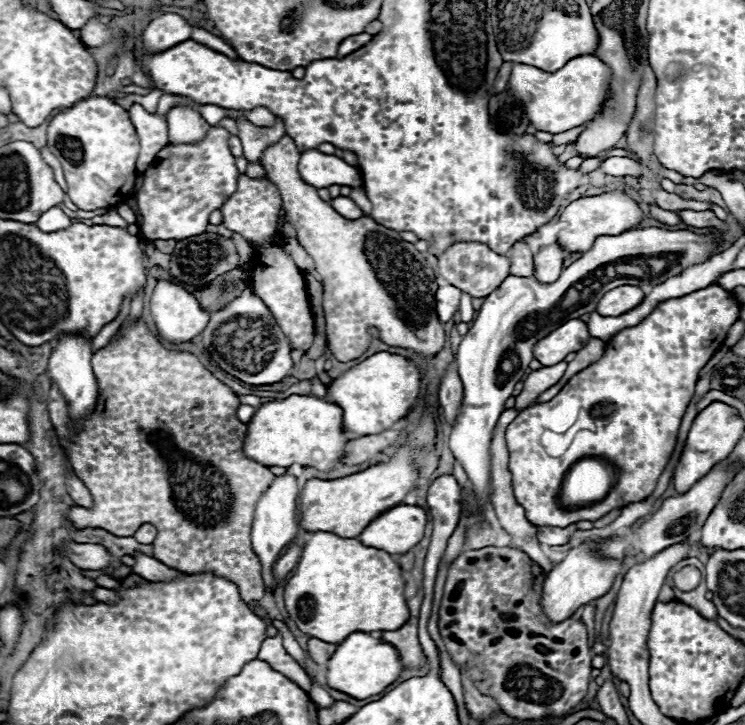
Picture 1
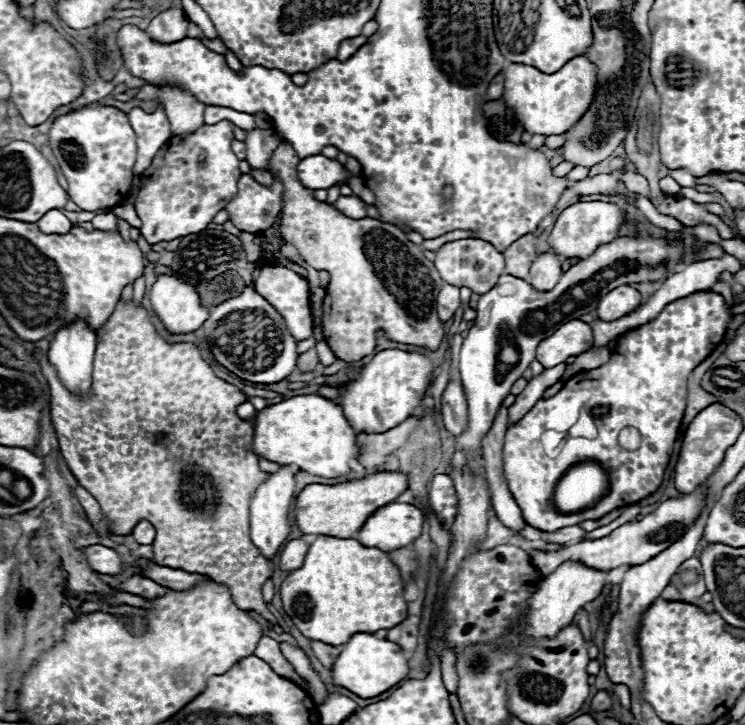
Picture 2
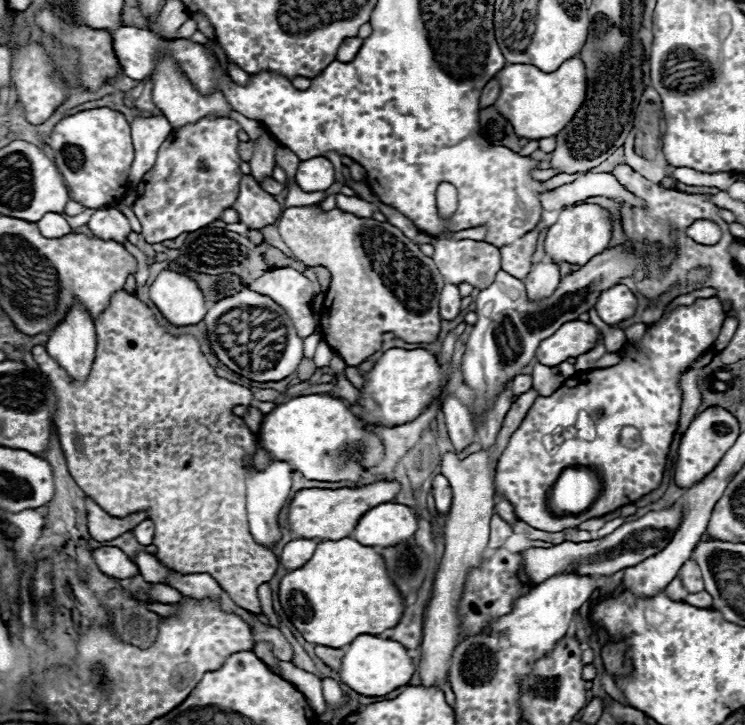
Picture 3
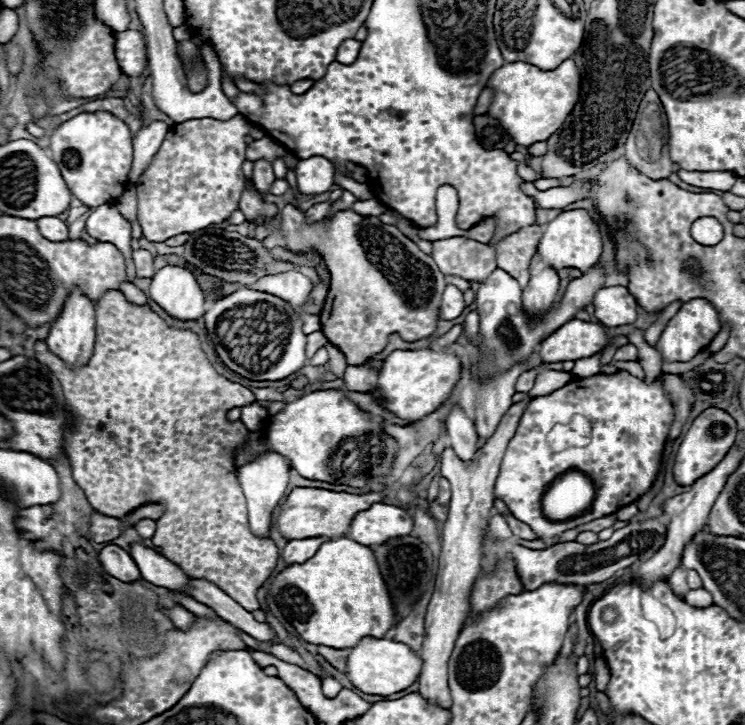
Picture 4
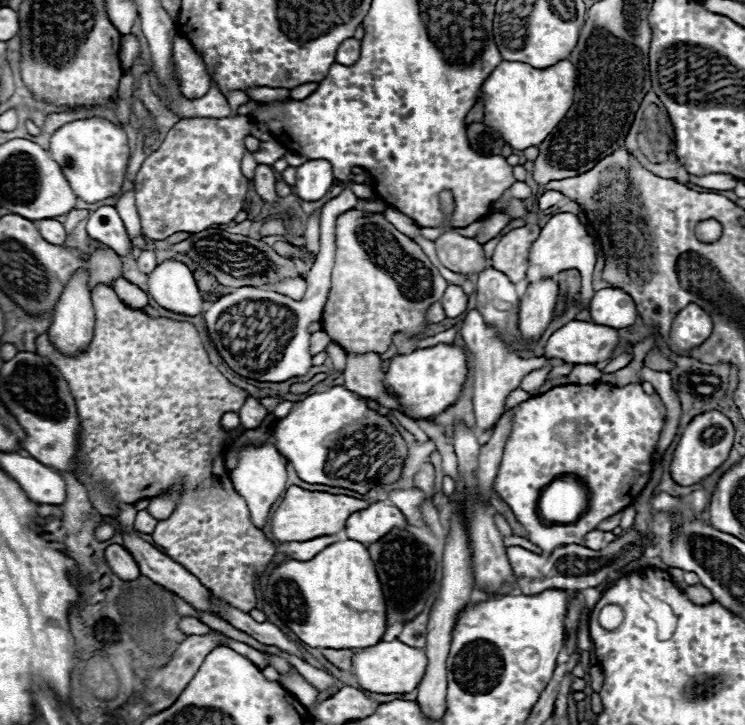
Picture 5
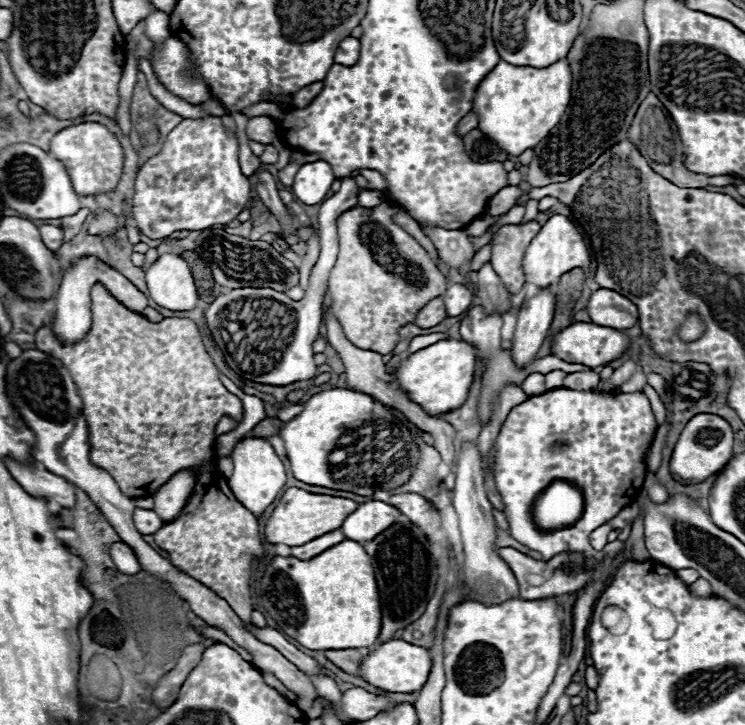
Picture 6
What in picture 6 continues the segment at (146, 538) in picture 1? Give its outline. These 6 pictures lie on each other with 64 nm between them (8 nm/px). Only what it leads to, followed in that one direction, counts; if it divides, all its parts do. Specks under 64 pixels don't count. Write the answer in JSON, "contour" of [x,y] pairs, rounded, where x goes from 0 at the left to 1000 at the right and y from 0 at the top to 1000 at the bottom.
{"contour":[[[183,701],[180,703],[180,723],[185,728],[188,737],[207,737],[212,728],[217,728],[223,723],[223,717],[217,717],[209,706],[204,703],[193,703],[193,701]]]}

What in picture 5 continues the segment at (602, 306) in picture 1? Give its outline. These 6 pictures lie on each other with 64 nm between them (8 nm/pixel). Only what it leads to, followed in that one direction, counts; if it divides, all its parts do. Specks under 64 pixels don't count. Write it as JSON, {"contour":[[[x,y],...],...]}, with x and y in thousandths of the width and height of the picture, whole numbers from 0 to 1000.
{"contour":[[[811,397],[792,414],[792,436],[800,447],[819,452],[843,452],[854,444],[854,422],[840,403],[830,397]]]}

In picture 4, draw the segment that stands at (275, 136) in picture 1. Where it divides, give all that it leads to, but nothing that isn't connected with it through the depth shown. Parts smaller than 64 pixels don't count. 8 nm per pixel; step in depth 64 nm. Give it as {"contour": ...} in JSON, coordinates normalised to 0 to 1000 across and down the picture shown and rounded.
{"contour":[[[344,221],[341,223],[341,243],[338,243],[338,254],[349,268],[362,268],[365,251],[370,248],[368,237],[365,237],[365,226],[357,221]]]}

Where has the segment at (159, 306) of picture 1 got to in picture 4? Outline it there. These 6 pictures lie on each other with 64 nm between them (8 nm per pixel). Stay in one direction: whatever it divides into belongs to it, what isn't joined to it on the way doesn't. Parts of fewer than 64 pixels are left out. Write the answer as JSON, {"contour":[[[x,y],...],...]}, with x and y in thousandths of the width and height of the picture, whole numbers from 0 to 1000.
{"contour":[[[244,367],[215,370],[204,381],[199,408],[242,441],[266,441],[274,433],[274,406],[258,375]]]}

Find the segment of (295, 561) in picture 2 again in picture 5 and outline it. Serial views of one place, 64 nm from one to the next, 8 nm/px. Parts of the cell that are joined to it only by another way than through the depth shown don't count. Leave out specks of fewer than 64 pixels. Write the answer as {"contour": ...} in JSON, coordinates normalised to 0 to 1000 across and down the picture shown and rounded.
{"contour":[[[446,737],[446,739],[427,739],[413,748],[392,748],[392,750],[387,750],[387,770],[416,772],[430,759],[435,759],[440,750],[448,750],[456,742],[459,742],[459,737]]]}

